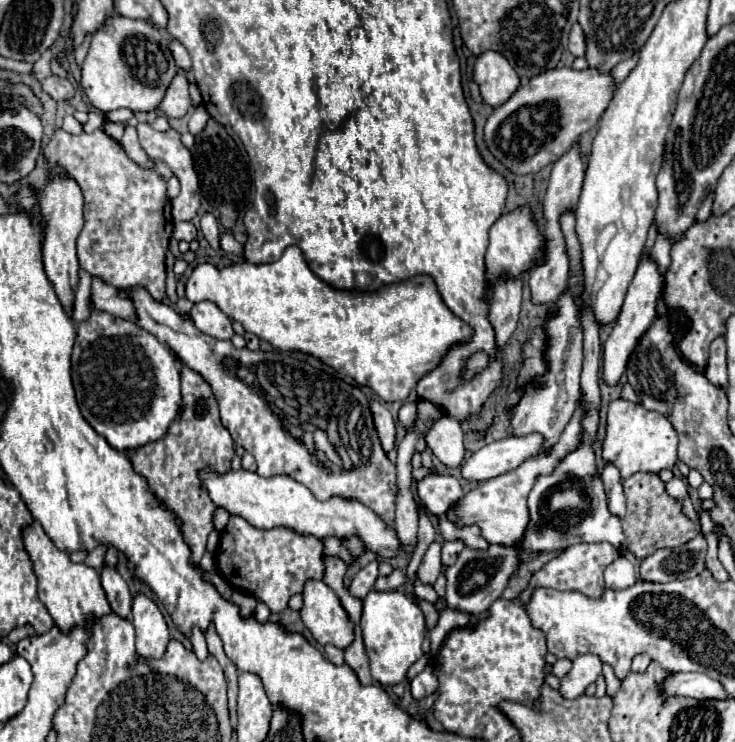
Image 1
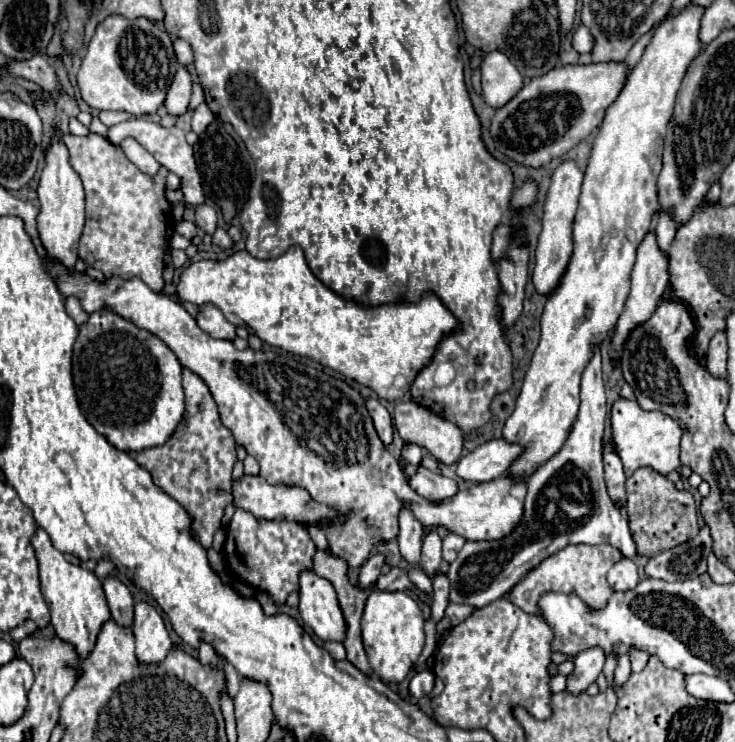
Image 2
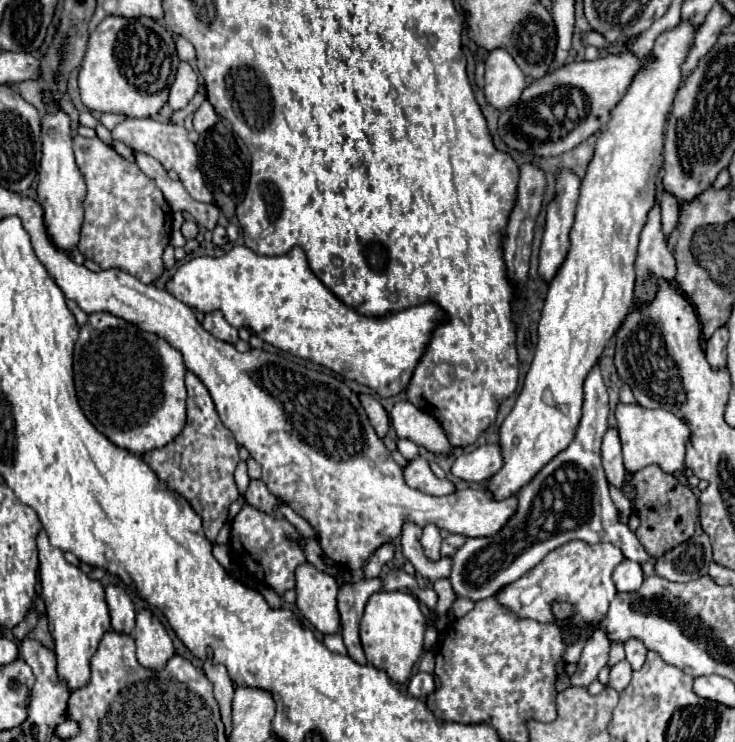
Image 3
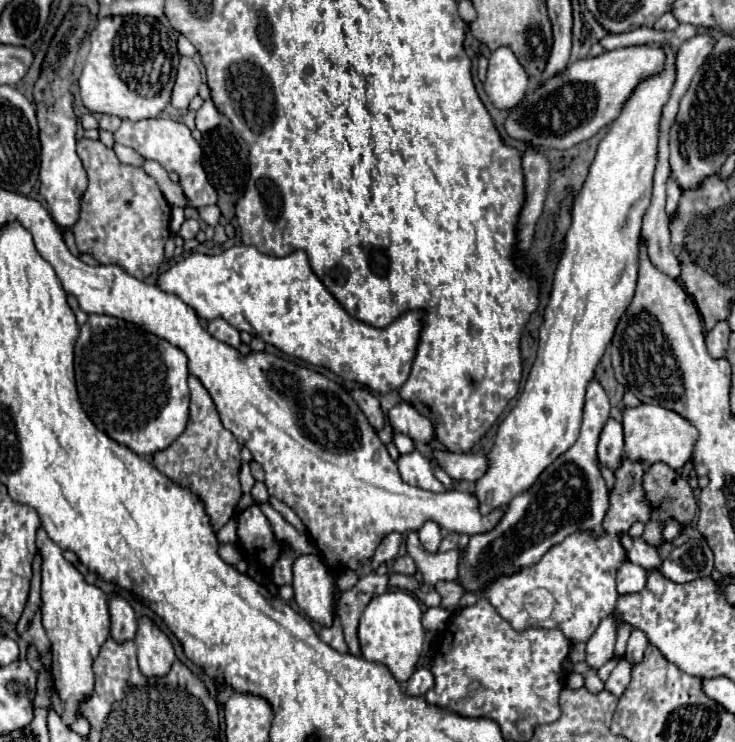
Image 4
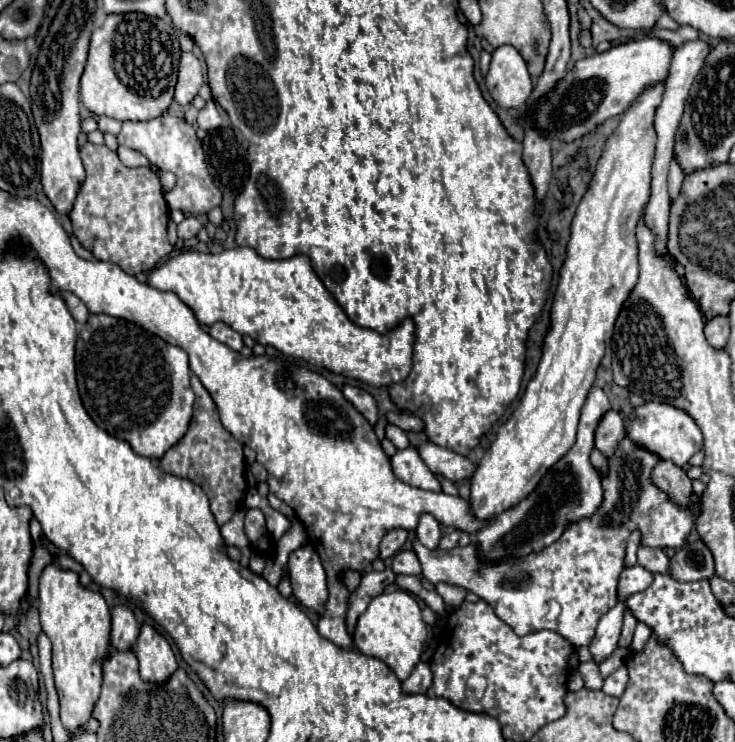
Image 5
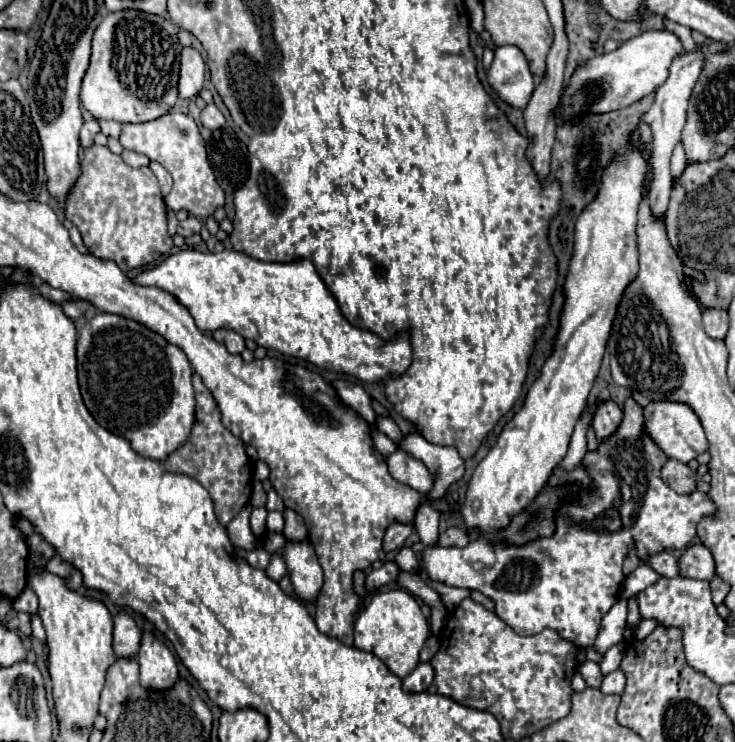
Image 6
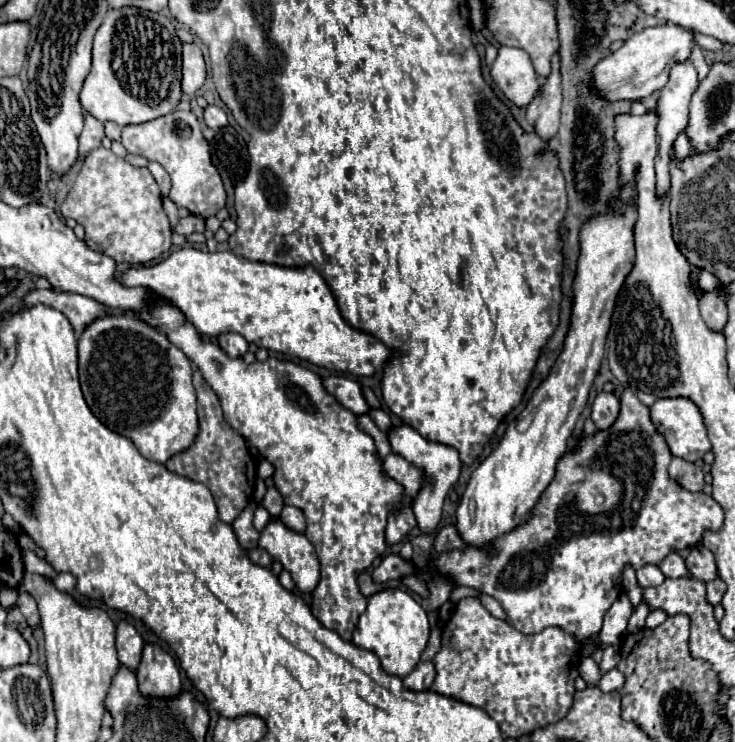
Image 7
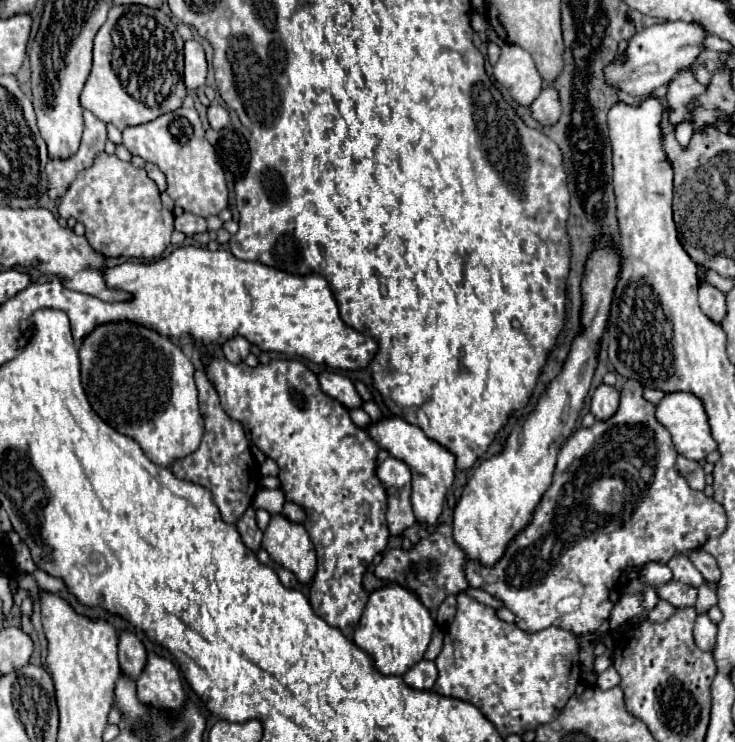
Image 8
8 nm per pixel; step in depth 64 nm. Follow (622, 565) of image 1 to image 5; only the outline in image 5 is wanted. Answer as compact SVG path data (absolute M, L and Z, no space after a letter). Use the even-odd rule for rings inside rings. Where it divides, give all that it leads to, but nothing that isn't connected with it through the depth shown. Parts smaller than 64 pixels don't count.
M626 566L618 580L618 598L626 600L628 596L642 592L652 584L652 574L640 566Z

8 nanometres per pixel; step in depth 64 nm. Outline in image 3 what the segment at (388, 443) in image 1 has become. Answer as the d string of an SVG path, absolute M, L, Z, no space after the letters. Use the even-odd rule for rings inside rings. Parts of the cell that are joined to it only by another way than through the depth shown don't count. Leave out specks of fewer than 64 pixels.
M362 394L360 396L360 402L362 402L362 406L364 406L364 410L366 410L366 414L368 414L368 418L370 418L370 422L372 422L372 426L374 426L374 430L376 430L376 434L380 436L380 438L384 438L386 434L388 434L388 428L390 428L390 418L388 418L388 412L382 408L382 404L374 398L374 396L370 396L370 394Z

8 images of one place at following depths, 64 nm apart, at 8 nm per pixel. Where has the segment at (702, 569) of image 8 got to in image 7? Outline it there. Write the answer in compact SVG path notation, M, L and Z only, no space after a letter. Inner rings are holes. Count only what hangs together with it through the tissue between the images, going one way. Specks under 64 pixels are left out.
M696 544L690 554L686 556L686 564L688 564L688 572L692 578L702 580L702 582L710 582L718 576L716 570L716 562L714 556L708 548L704 548L702 544Z

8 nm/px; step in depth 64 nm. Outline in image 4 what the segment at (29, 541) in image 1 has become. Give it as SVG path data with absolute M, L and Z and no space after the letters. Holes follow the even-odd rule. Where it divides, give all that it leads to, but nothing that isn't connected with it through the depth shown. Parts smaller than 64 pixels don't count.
M38 528L36 546L42 554L42 624L52 642L52 672L54 684L64 702L64 724L78 718L78 704L94 690L92 662L100 646L110 634L110 614L106 594L84 580L84 576L62 556L62 550L48 538L44 528Z

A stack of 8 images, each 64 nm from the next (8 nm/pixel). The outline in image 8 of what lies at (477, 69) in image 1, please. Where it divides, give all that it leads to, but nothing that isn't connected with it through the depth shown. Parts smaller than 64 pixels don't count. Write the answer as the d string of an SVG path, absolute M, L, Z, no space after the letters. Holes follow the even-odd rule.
M516 44L502 46L500 58L494 64L494 78L520 106L530 106L542 92L542 78L532 56Z

